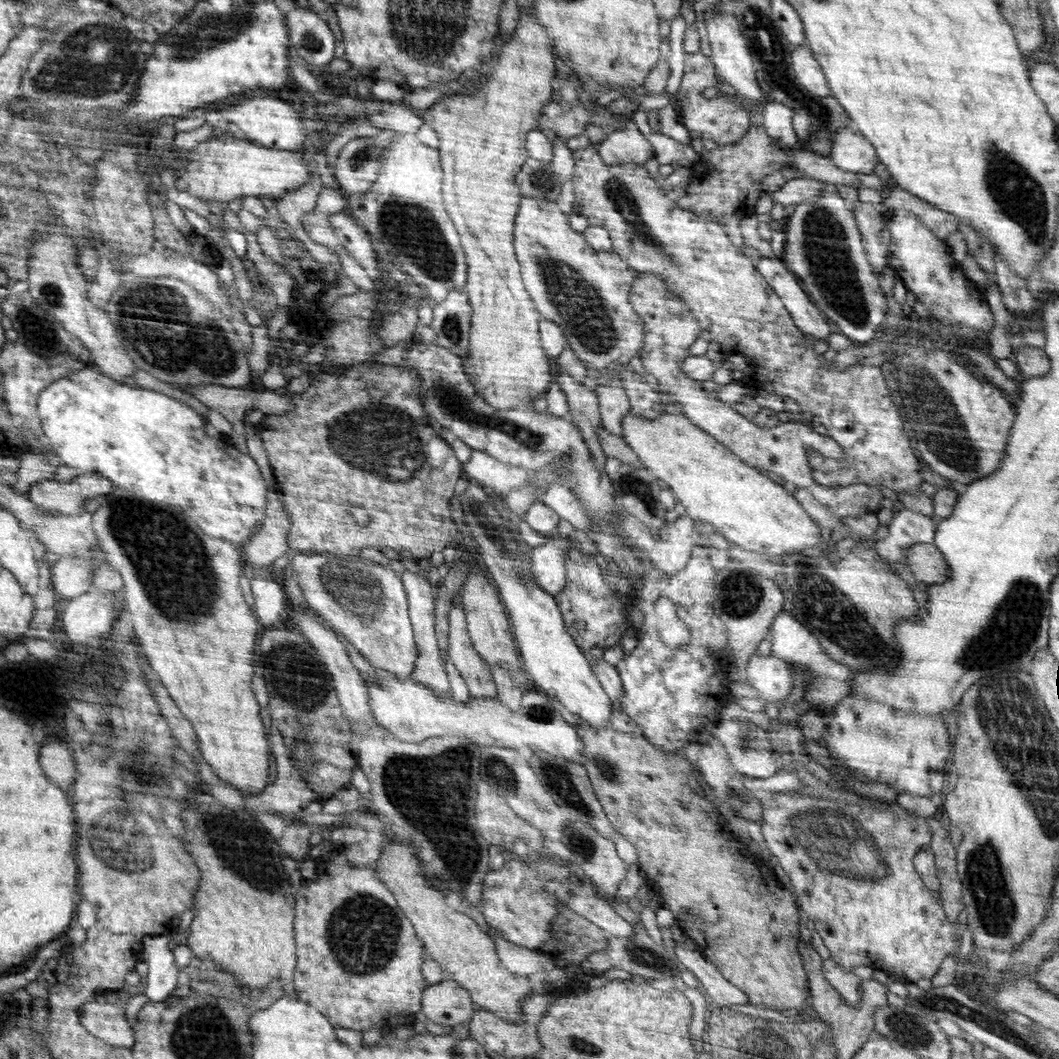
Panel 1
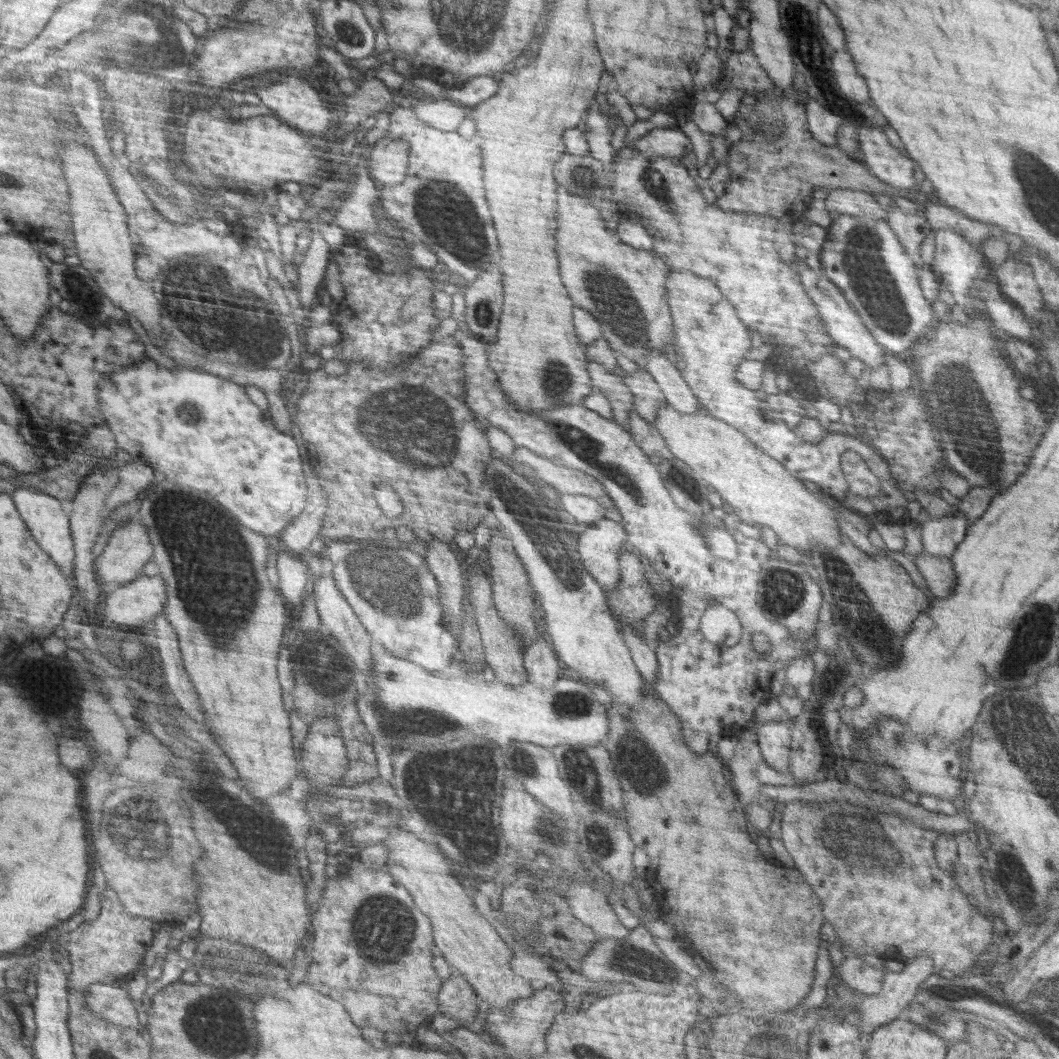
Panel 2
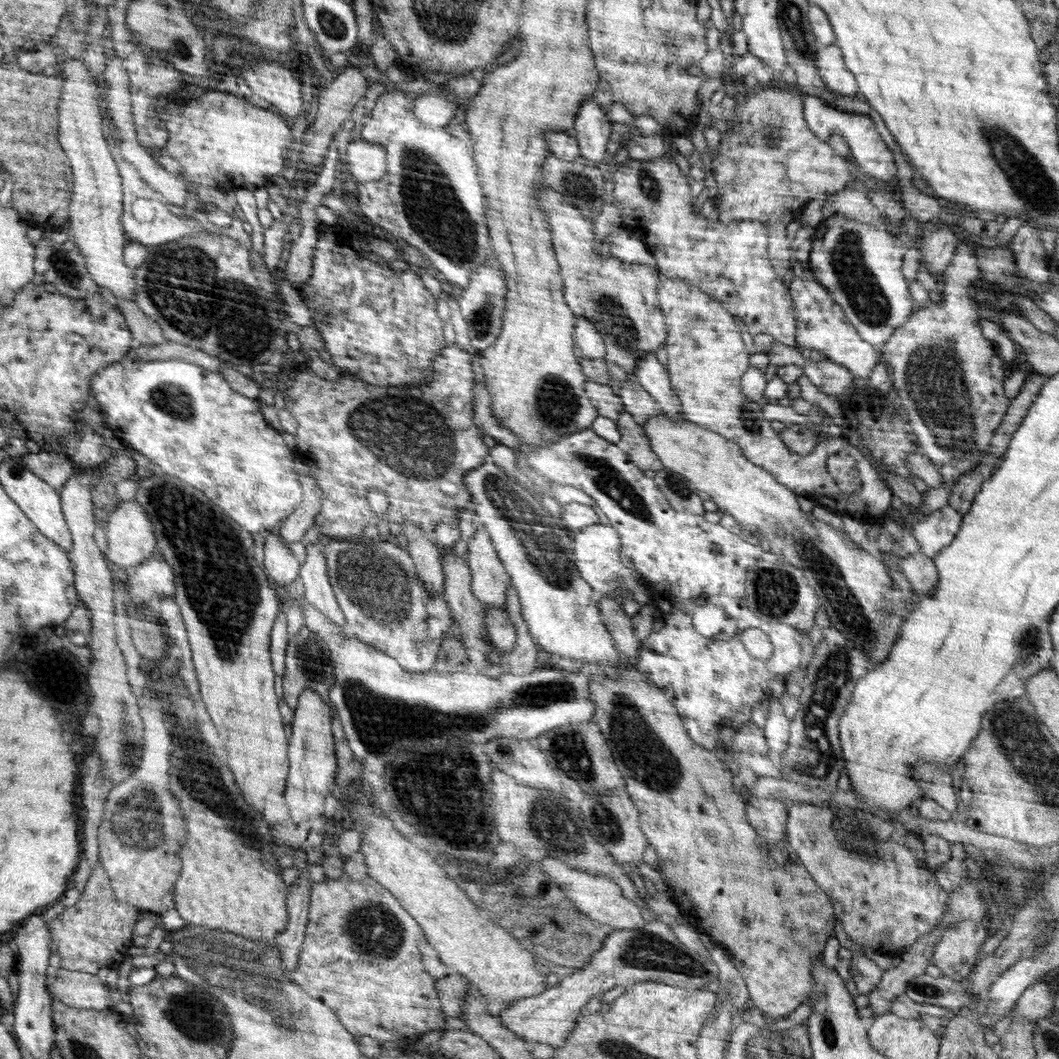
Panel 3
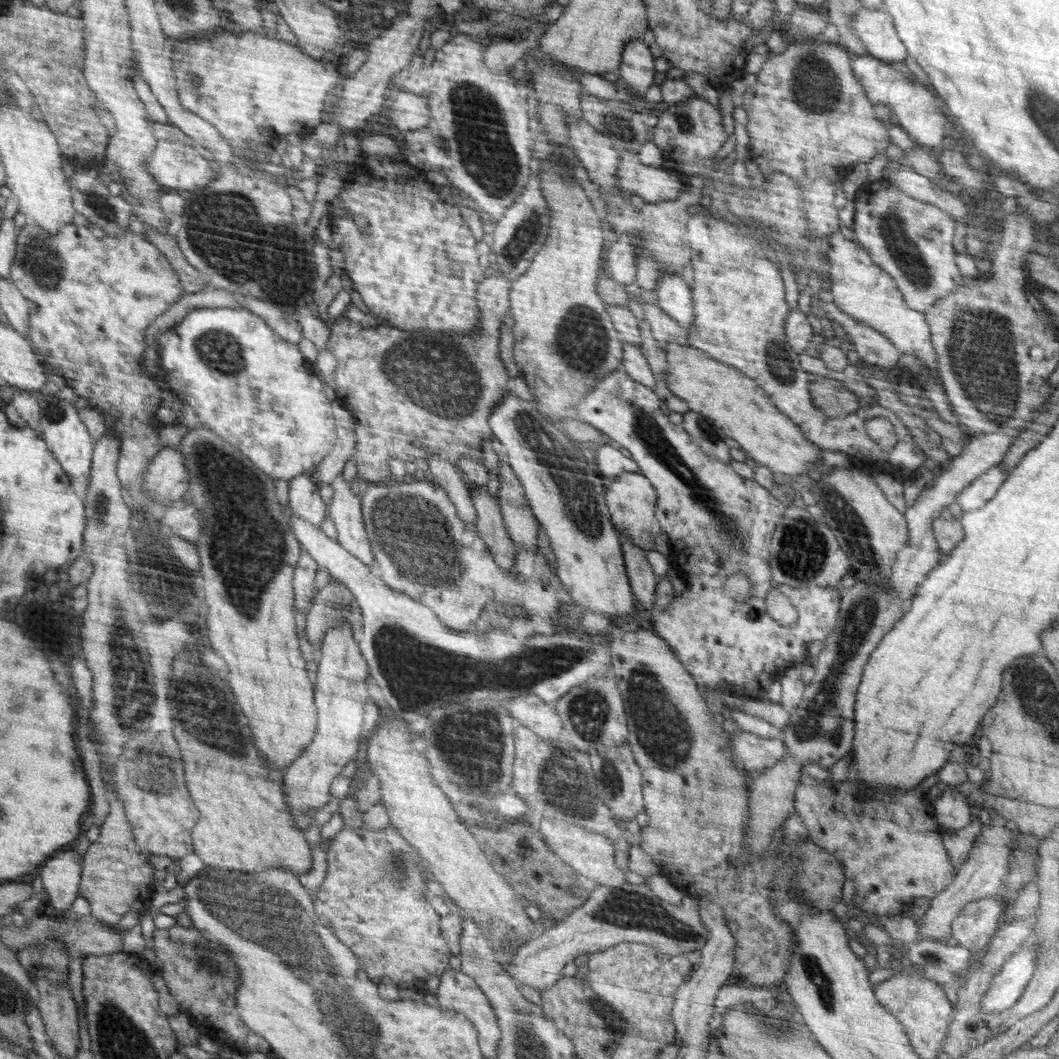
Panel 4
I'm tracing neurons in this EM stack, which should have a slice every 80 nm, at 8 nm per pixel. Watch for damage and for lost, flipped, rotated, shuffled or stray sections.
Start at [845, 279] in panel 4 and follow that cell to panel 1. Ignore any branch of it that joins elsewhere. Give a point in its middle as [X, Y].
[808, 317]

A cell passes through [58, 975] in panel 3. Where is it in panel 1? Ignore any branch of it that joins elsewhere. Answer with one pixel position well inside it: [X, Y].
[103, 1021]

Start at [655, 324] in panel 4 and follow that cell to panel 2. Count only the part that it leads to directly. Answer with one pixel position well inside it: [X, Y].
[649, 397]

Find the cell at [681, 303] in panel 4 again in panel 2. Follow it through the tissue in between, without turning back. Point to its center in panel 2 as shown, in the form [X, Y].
[678, 394]

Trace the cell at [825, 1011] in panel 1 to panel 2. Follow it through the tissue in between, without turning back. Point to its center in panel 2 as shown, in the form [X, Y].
[899, 990]

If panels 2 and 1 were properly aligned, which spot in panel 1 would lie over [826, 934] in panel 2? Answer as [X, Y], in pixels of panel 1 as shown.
[811, 936]

